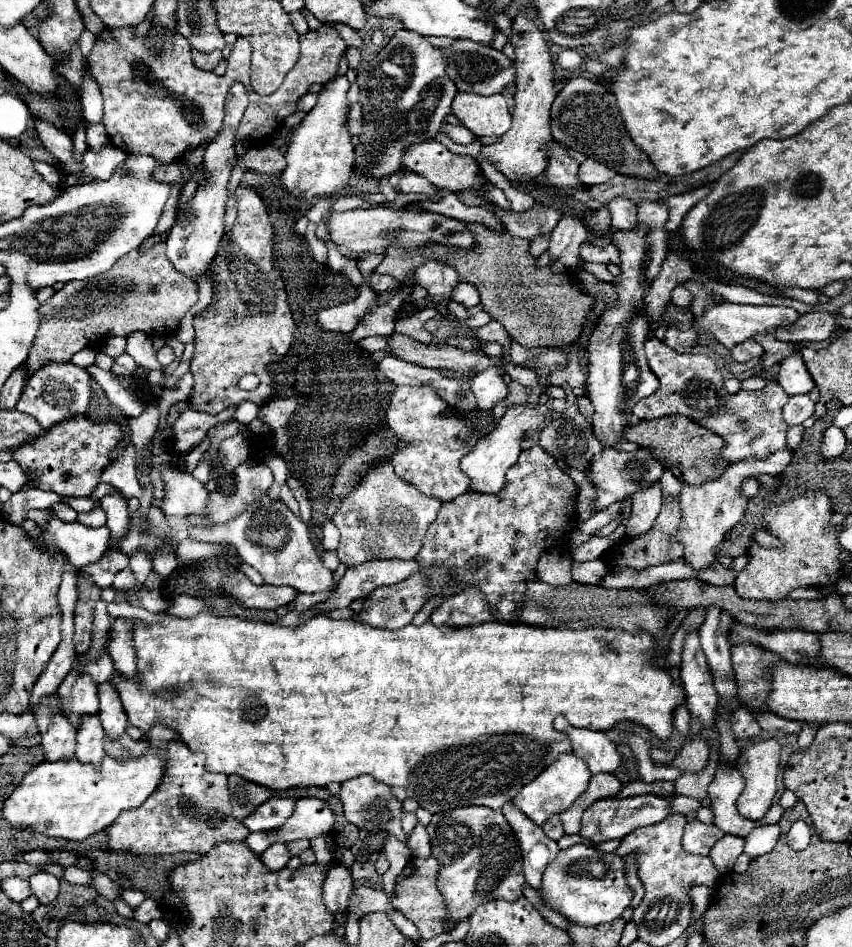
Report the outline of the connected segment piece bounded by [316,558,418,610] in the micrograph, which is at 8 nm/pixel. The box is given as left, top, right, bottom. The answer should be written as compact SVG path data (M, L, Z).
M368 560L358 568L348 568L342 576L338 588L330 594L324 604L318 604L318 610L332 610L350 606L358 598L366 598L378 586L390 586L398 580L408 578L418 570L416 560Z

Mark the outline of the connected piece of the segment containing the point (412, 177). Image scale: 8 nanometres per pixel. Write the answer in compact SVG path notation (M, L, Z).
M406 172L398 184L400 192L422 192L422 194L436 194L436 188L416 172Z

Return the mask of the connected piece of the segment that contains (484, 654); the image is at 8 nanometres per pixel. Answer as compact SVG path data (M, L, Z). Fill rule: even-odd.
M200 612L192 618L176 618L164 614L160 624L148 624L144 620L132 620L132 640L136 648L136 674L126 678L114 670L114 662L108 654L112 630L106 634L102 654L88 662L88 654L76 654L74 664L82 668L84 674L92 676L96 684L112 682L120 694L124 704L128 722L140 728L146 736L154 724L170 726L176 736L192 750L206 754L206 770L208 772L222 772L222 774L238 774L250 782L266 786L270 790L286 790L294 786L312 786L320 782L312 780L332 780L332 782L346 782L360 774L370 774L376 780L388 786L402 786L410 792L422 808L430 810L432 814L444 812L456 806L488 806L488 808L502 808L502 804L514 798L524 784L528 784L536 774L540 774L548 764L556 760L558 754L570 752L570 740L554 728L554 718L564 716L572 726L578 728L600 728L608 730L620 720L632 720L638 724L648 726L656 736L666 740L672 732L672 710L682 704L684 690L672 684L672 678L660 664L654 660L654 640L648 634L632 636L622 630L606 630L606 628L586 628L586 630L568 630L568 628L532 628L526 624L502 624L502 622L484 622L470 628L448 628L448 626L434 626L424 622L422 626L408 624L400 630L378 630L370 628L370 624L362 624L358 620L330 620L326 616L314 616L300 626L280 626L280 624L266 624L266 622L252 622L240 620L236 616L214 616L210 612ZM170 688L182 688L174 700L162 700L158 692L170 692Z

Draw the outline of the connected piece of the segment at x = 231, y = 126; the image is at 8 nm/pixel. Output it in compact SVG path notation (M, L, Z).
M234 82L224 102L226 102L224 104L226 116L224 116L224 124L222 124L222 132L218 132L216 140L210 142L206 148L204 180L202 180L202 184L198 184L198 190L190 200L190 208L186 208L186 212L184 212L184 214L192 214L192 218L174 224L168 232L166 242L164 242L168 260L174 264L174 268L178 272L186 274L192 280L206 274L206 266L216 256L218 242L224 234L224 208L226 208L226 200L228 200L228 180L230 180L230 172L232 172L232 166L236 160L234 134L236 134L236 128L244 116L246 106L248 106L246 88L240 82Z

